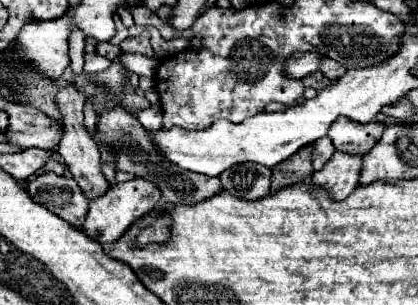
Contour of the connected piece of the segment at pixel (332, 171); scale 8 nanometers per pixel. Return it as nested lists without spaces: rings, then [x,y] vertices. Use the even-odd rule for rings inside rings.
[[[335,152],[333,158],[323,166],[323,170],[311,176],[311,182],[329,188],[331,198],[343,200],[359,186],[361,164],[363,164],[363,156],[359,154]]]

